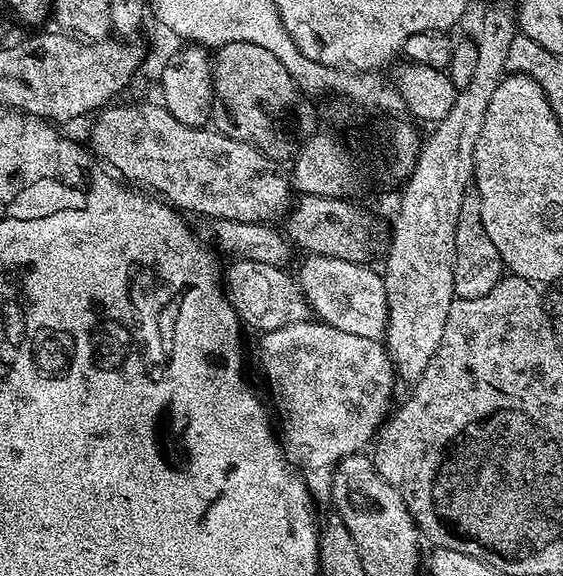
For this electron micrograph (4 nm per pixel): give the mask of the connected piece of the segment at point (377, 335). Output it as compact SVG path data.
M307 255L306 259L296 271L296 281L302 291L311 311L323 322L347 331L348 334L359 335L362 338L382 340L386 335L387 318L387 288L381 273L372 266L348 262L320 255Z

